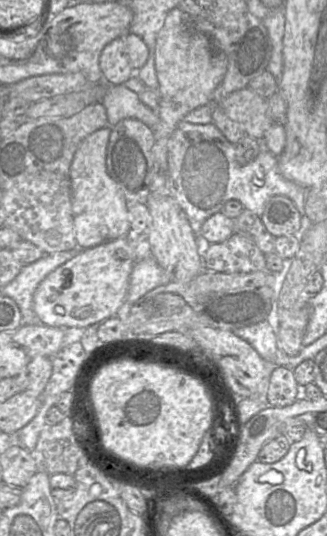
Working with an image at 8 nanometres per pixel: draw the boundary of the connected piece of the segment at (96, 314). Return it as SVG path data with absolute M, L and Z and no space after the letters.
M129 237L82 249L37 286L32 300L34 313L44 325L79 328L116 315L126 299L134 264L139 260L139 244Z

